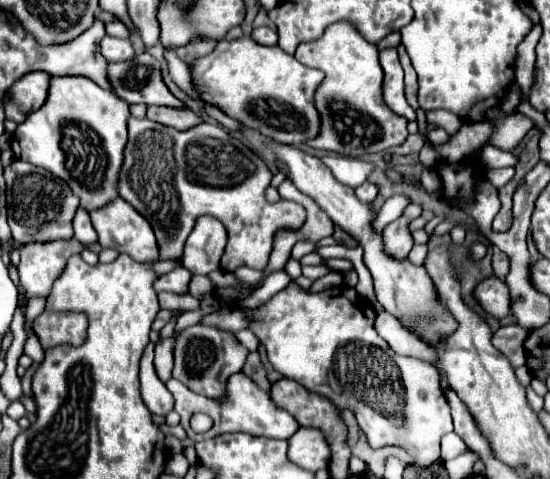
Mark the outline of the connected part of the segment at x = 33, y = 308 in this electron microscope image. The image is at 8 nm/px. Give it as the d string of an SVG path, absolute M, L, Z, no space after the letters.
M32 296L30 300L28 300L28 322L32 324L34 322L34 318L38 316L38 312L42 312L44 310L44 306L46 306L46 298L42 298L42 296Z

